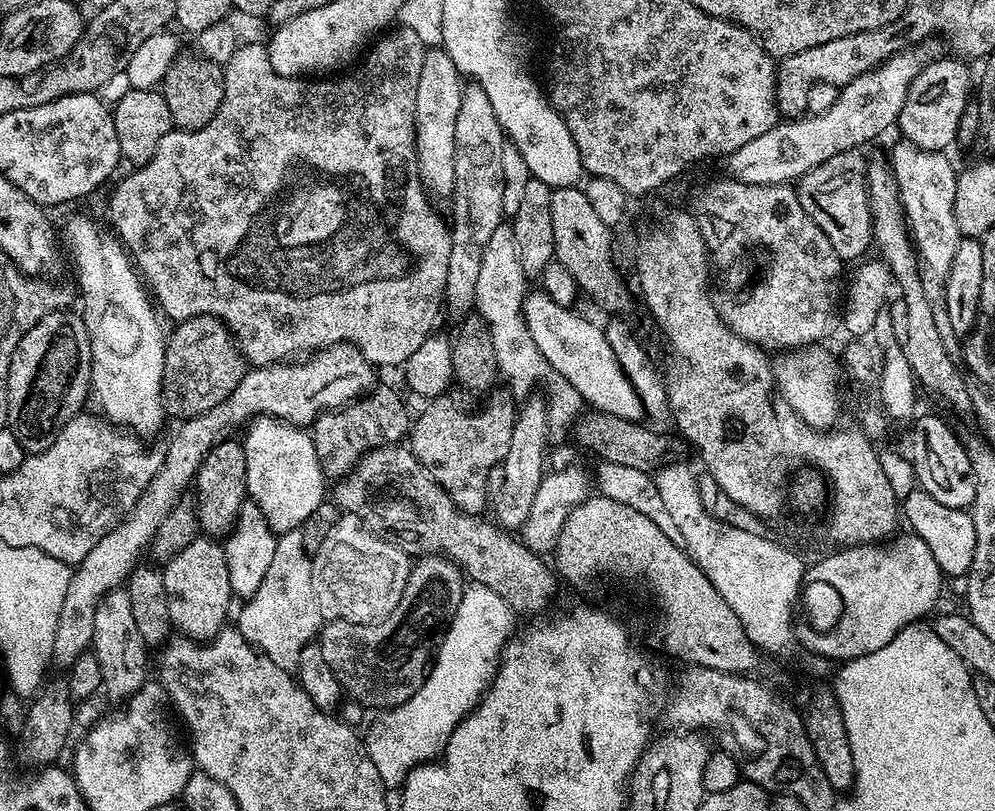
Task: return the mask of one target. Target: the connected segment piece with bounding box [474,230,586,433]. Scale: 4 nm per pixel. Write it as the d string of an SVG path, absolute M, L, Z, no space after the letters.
M510 230L495 232L482 254L482 266L478 270L478 286L476 287L475 311L490 326L490 338L494 338L494 354L500 367L499 375L512 380L513 393L528 392L539 380L544 380L544 388L548 391L546 407L548 426L553 433L567 433L582 413L586 405L574 386L553 372L546 358L538 350L537 343L527 330L527 322L522 314L526 295L526 277L514 246L514 234Z

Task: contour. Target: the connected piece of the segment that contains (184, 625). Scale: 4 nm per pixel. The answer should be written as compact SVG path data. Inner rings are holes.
M204 534L197 535L181 553L163 565L162 571L173 629L190 640L215 641L220 629L225 627L228 607L234 601L223 543Z

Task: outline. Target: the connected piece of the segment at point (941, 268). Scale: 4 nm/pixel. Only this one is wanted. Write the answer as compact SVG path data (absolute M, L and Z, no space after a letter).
M901 139L899 143L892 148L890 163L898 182L904 219L907 221L913 245L923 267L932 271L929 273L946 274L950 270L950 262L954 262L954 250L962 239L958 221L954 218L957 165L952 165L944 152L922 150L906 139Z

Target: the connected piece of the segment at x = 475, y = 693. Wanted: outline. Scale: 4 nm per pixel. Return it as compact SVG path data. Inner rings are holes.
M469 583L465 587L462 600L458 602L458 610L448 621L448 630L444 633L440 650L436 653L422 686L399 708L387 709L381 715L384 717L373 726L372 737L367 737L370 762L374 762L378 778L382 778L385 789L399 789L412 769L420 764L435 761L443 753L444 747L450 742L450 734L454 734L457 726L479 704L480 699L492 685L496 669L500 667L500 655L504 652L504 645L514 632L512 619L514 619L512 607L502 598L498 598L494 590L474 583Z

